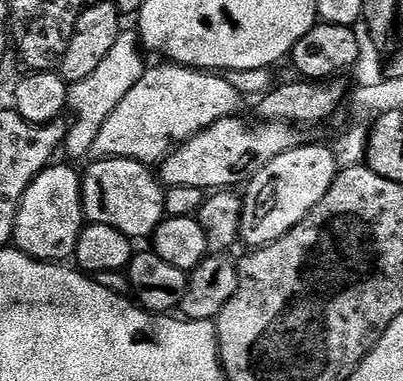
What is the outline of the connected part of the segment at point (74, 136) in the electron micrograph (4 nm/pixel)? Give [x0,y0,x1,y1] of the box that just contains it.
[64,30,148,161]

